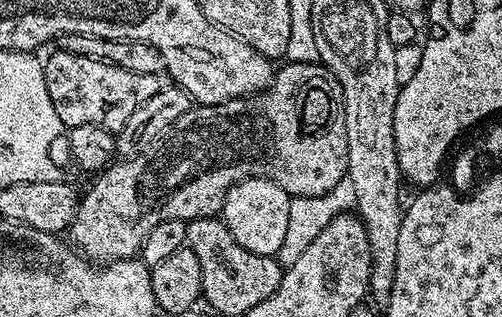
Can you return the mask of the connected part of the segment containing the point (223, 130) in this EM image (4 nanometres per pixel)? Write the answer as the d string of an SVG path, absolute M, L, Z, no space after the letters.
M316 61L313 63L293 63L284 62L283 68L276 70L271 77L271 84L263 91L260 91L250 97L242 99L230 99L224 103L217 105L192 106L189 113L185 113L185 117L181 117L171 126L164 135L160 135L154 143L142 148L141 153L136 153L130 157L124 158L123 163L116 162L114 165L108 166L106 170L98 176L99 179L86 192L82 192L79 208L75 214L75 219L69 228L70 242L90 262L99 265L104 261L114 261L117 259L130 259L140 254L145 237L149 237L149 233L153 233L153 228L161 225L161 221L173 221L174 219L210 219L218 216L222 212L225 205L225 197L229 188L235 186L242 179L268 179L273 181L281 189L285 189L285 193L292 197L317 197L318 195L329 195L336 190L335 187L339 182L348 178L347 174L347 158L349 157L349 141L345 131L345 113L343 112L343 90L339 84L339 80L335 79L333 73L328 67Z

